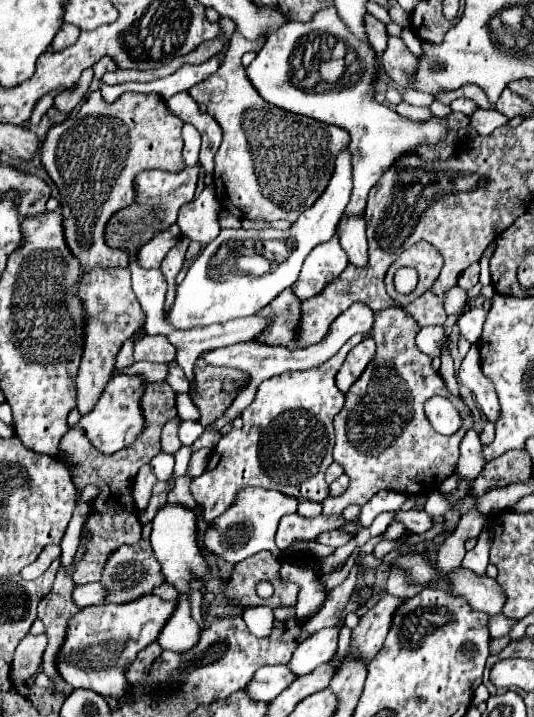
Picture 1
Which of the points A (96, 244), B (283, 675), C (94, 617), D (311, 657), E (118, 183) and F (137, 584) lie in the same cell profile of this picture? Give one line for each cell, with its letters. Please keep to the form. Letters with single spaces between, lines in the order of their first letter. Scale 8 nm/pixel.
A E
B
C
D
F

